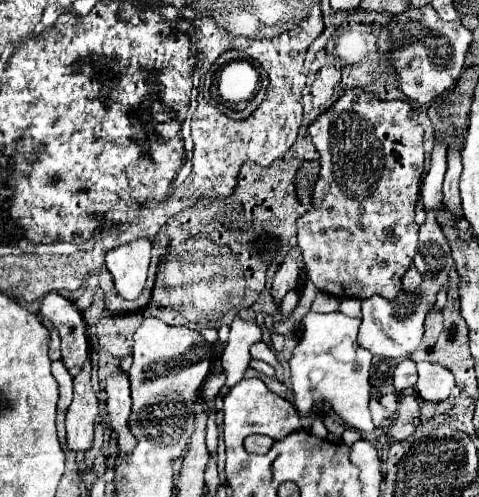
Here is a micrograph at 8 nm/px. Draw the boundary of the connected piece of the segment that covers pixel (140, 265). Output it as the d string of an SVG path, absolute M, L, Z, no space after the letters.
M135 239L107 253L107 269L113 275L115 289L125 299L137 299L145 287L149 269L149 239Z

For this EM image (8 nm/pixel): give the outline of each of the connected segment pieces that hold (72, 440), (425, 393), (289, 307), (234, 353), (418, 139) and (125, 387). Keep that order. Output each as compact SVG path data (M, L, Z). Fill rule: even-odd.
M85 361L81 373L73 379L75 399L67 409L67 447L75 453L93 447L93 427L99 413L99 401L91 389L91 363Z
M423 361L423 363L417 363L417 373L419 373L419 381L415 387L421 399L439 403L451 395L455 387L455 379L445 367Z
M295 289L289 291L289 295L285 295L285 299L283 299L283 303L281 303L281 315L283 315L285 319L291 315L291 311L293 311L295 305L297 305L297 301L299 301L299 295L297 295Z
M235 317L231 323L229 343L221 355L221 363L227 373L227 387L233 387L243 379L243 373L251 361L249 347L257 341L261 341L261 329L255 323Z
M365 89L345 91L325 113L311 125L309 135L321 159L319 179L313 189L311 209L297 219L297 243L305 263L305 275L317 289L337 295L339 299L367 299L381 295L397 299L401 279L417 253L419 225L413 221L423 173L423 127L419 113L409 101L385 101Z
M115 373L107 379L107 413L109 425L117 433L117 447L119 453L131 453L137 445L137 439L129 431L129 415L131 415L131 395L129 395L129 381L127 375Z

